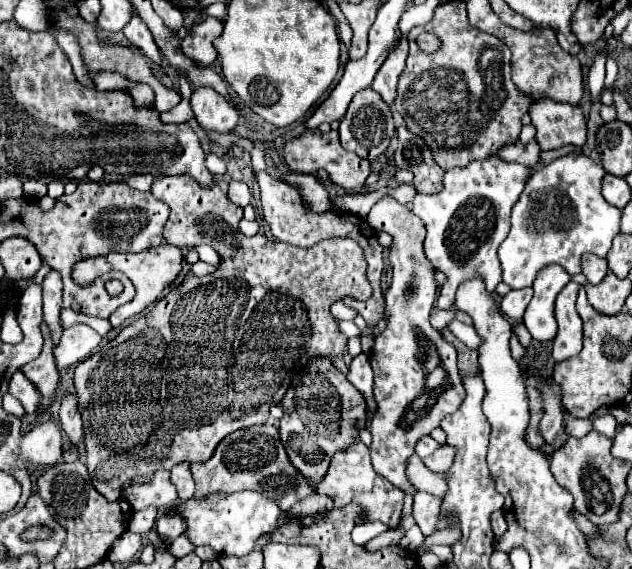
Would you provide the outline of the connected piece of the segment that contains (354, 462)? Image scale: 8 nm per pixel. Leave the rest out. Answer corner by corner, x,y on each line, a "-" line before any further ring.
361,441
353,443
345,451
337,451
337,455
333,455
329,471
325,473
325,479
321,479
321,483
317,483
317,493
331,497
335,507
345,507
349,503
357,503
365,511
365,517
357,517
357,525
371,523
371,521
381,521
385,525
399,525
399,521
401,521
405,493
401,489
393,487
393,483
389,483
387,479
383,479
381,475
377,475
373,471
371,461
369,461
369,449

